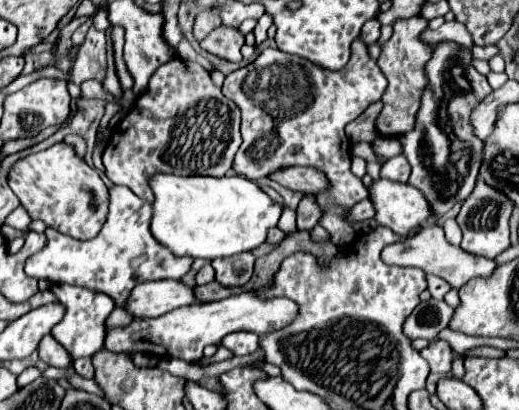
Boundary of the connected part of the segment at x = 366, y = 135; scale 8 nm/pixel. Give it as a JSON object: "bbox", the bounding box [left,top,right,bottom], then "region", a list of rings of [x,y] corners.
{"bbox":[346,103,382,143],"region":[[[372,103],[372,107],[368,107],[368,111],[364,111],[360,117],[356,117],[352,123],[346,125],[346,135],[350,137],[350,141],[358,143],[358,141],[374,141],[378,137],[376,131],[376,119],[382,111],[382,103]]]}

